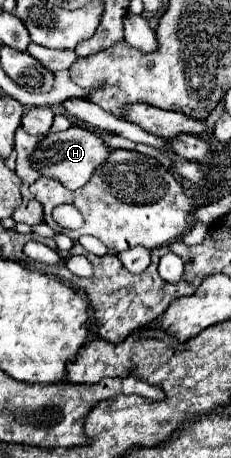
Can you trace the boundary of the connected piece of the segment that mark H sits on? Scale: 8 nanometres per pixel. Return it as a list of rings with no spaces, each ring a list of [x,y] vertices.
[[[73,125],[61,133],[47,133],[37,145],[35,153],[31,155],[31,161],[43,177],[51,177],[61,185],[65,185],[67,189],[75,191],[89,181],[91,173],[101,167],[101,161],[105,161],[107,155],[109,155],[109,149],[99,135],[91,133],[89,129]]]

